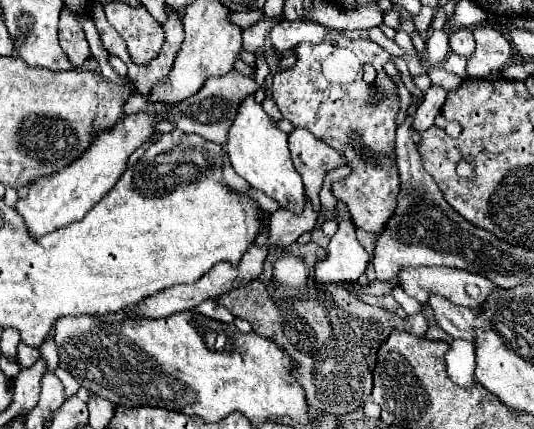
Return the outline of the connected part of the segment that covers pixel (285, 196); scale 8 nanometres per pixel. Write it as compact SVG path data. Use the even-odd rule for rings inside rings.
M253 96L245 98L243 104L239 106L239 112L229 130L229 140L225 146L229 150L231 164L241 178L245 178L253 188L259 188L269 198L279 202L281 208L291 210L293 214L303 212L307 204L307 196L305 196L301 176L293 168L293 162L289 156L287 134L279 130L277 122L265 114L261 104L257 104Z

